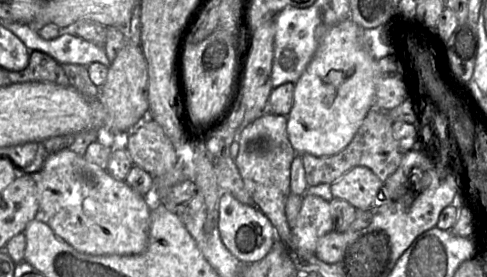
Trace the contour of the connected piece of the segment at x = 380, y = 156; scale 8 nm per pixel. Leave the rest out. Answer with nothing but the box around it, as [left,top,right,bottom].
[300,109,403,186]

